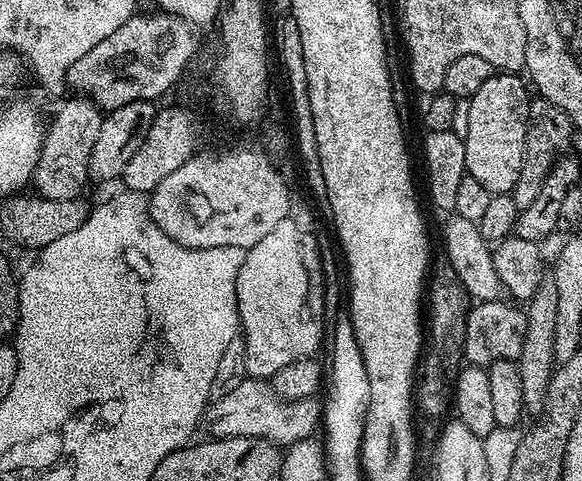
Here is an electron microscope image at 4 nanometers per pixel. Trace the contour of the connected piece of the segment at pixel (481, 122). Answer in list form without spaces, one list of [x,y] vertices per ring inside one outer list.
[[[494,74],[466,104],[468,129],[463,129],[462,135],[466,146],[467,175],[491,194],[511,193],[522,170],[530,95],[520,78],[516,74]]]

